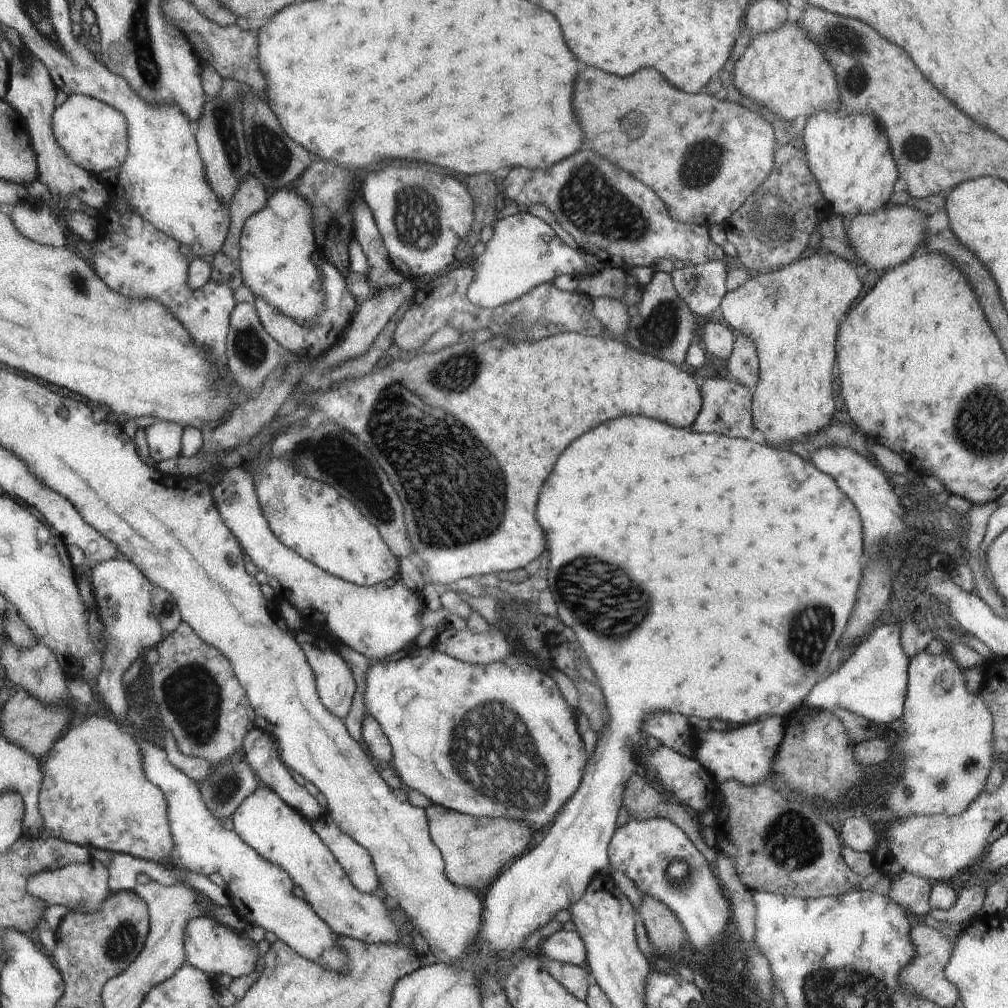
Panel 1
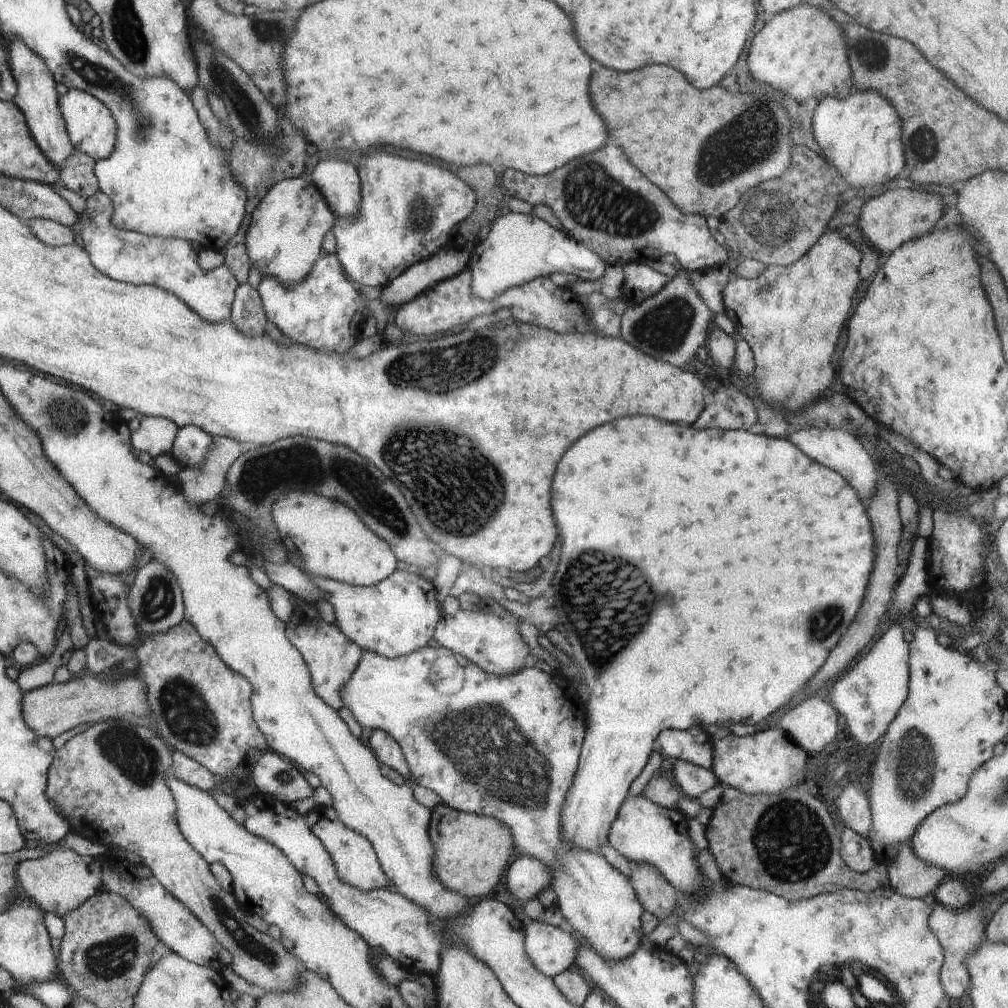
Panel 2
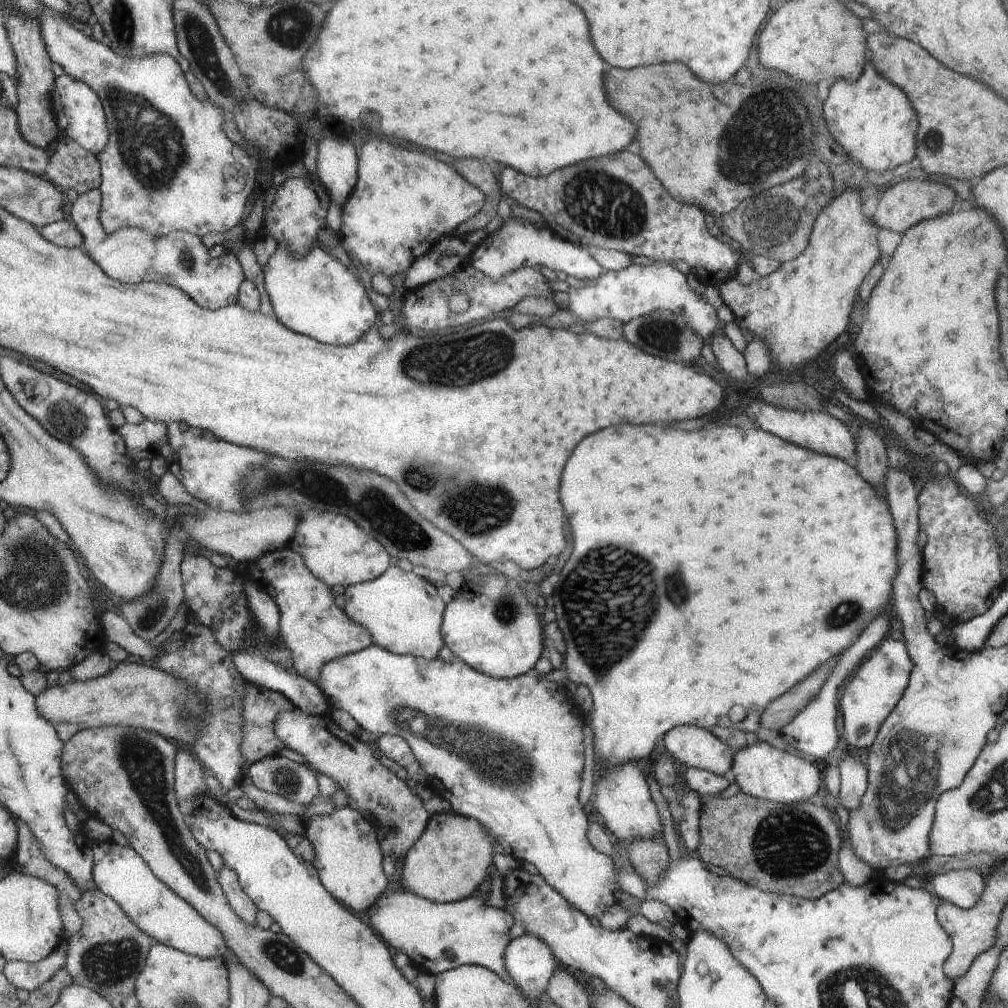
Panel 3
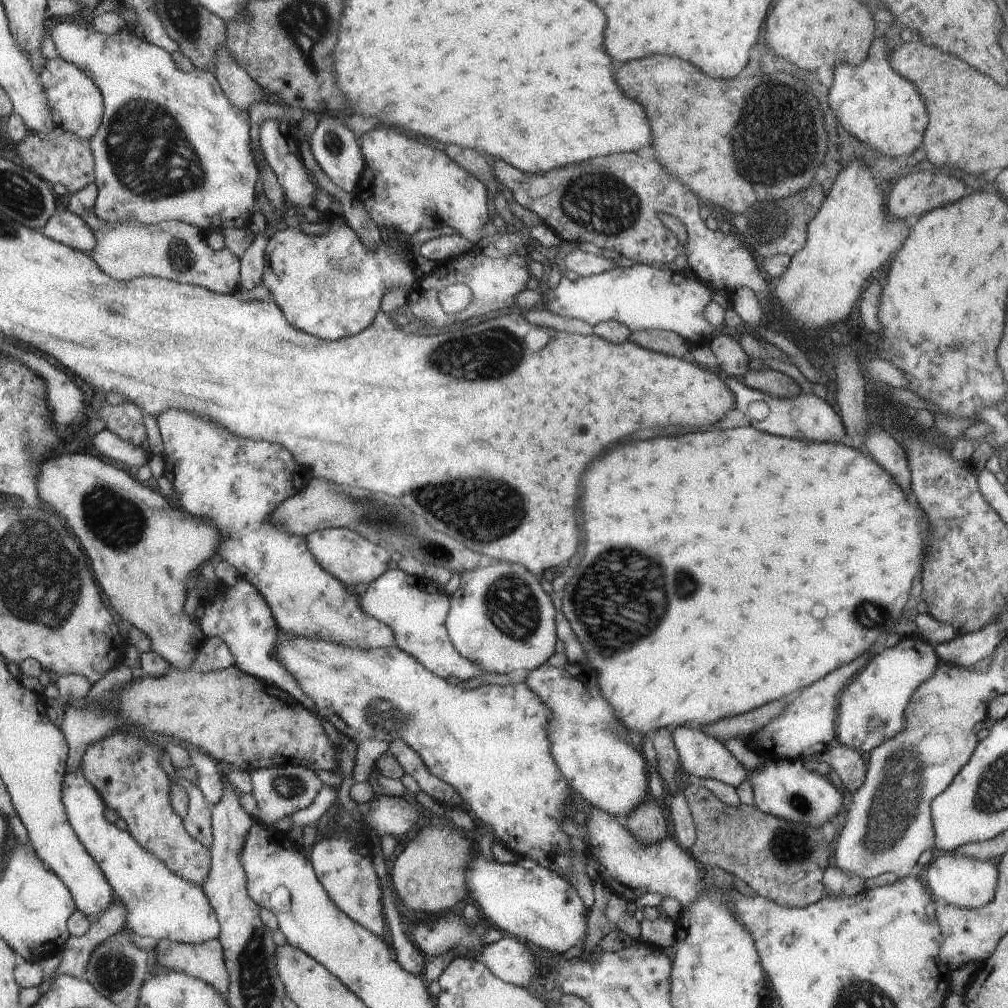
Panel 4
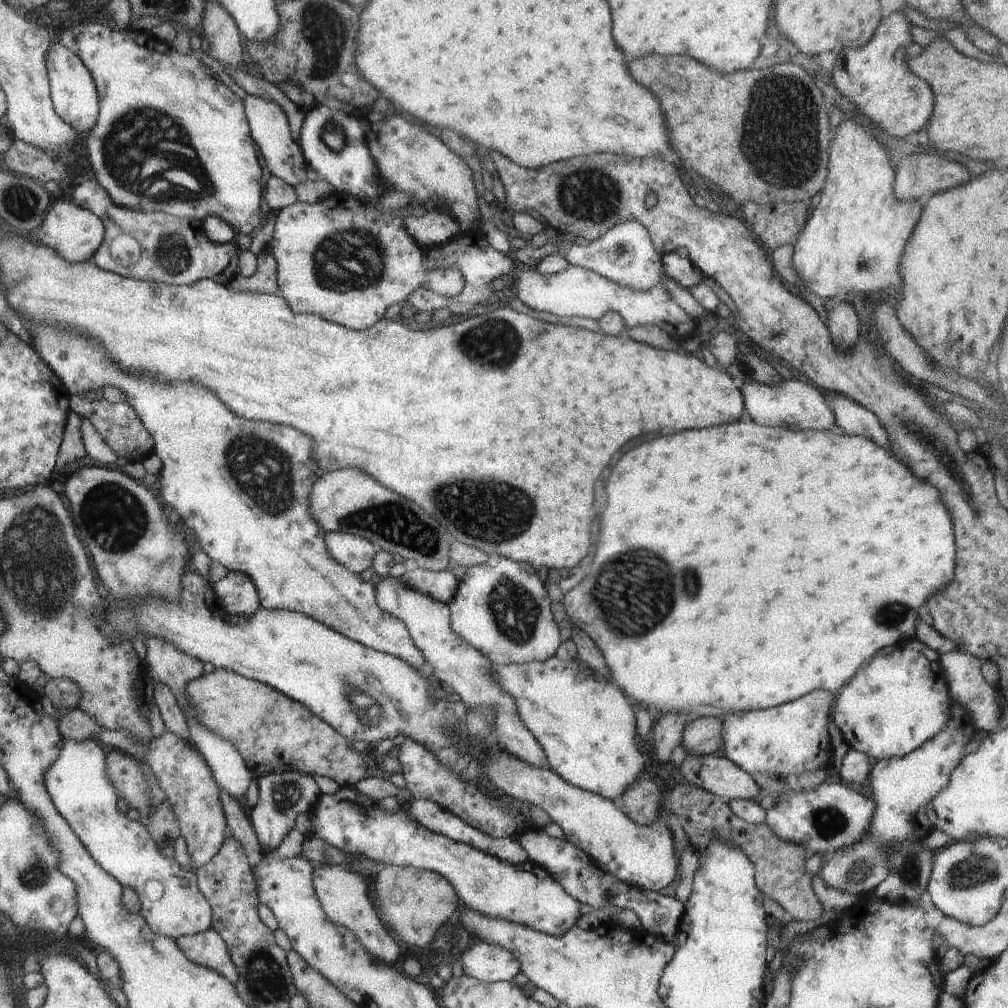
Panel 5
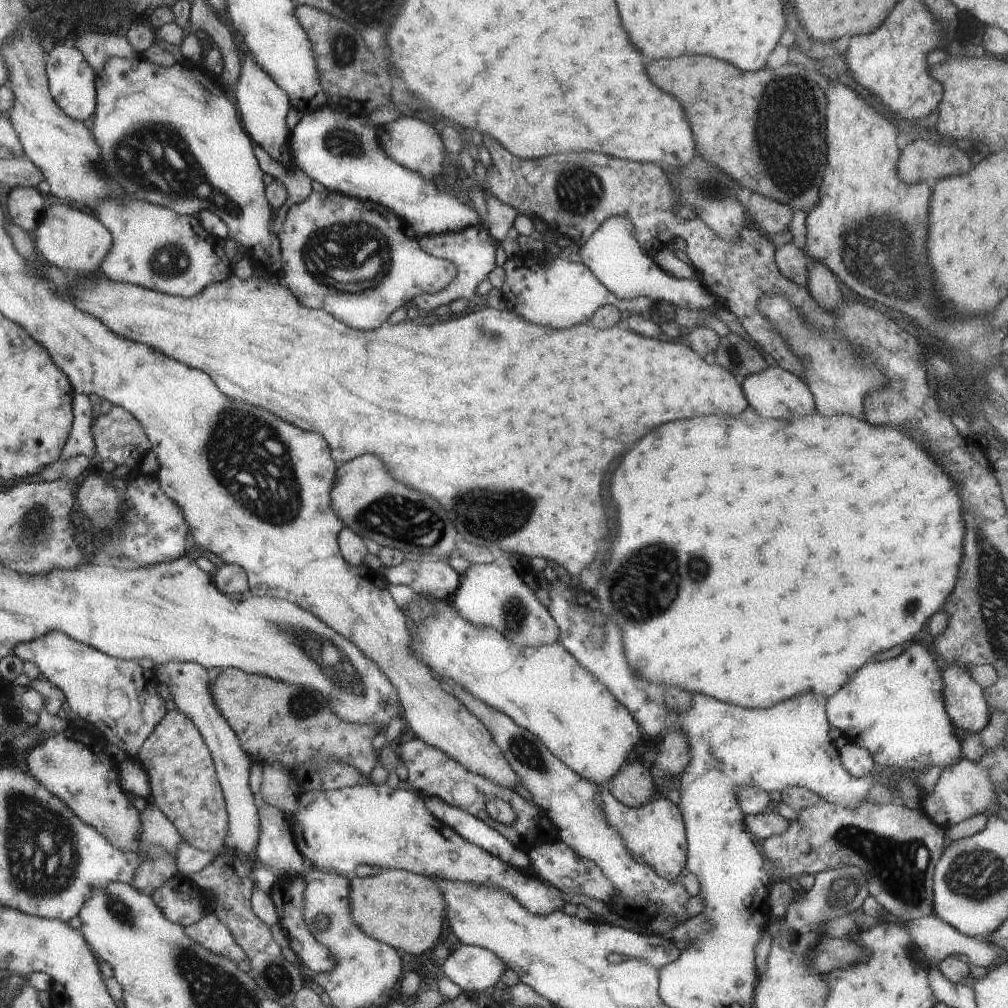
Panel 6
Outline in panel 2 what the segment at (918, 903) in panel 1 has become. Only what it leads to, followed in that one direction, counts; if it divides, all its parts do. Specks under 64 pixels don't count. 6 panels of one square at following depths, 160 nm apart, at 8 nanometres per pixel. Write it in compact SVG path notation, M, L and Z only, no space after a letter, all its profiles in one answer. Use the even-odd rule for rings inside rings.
M906 843L899 844L891 854L895 856L886 868L889 887L895 893L911 899L923 899L928 894L934 894L945 871L914 856Z

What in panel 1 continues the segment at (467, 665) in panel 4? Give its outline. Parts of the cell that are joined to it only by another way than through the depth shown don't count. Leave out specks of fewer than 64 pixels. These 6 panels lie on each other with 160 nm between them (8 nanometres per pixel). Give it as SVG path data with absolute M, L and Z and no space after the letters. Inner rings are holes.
M249 466L227 469L212 492L224 524L238 541L246 559L252 560L268 576L267 583L275 592L274 602L288 601L294 605L307 627L326 626L343 645L372 662L415 644L416 637L422 632L419 620L427 609L422 595L410 592L399 577L371 587L356 586L324 572L282 544L262 514Z

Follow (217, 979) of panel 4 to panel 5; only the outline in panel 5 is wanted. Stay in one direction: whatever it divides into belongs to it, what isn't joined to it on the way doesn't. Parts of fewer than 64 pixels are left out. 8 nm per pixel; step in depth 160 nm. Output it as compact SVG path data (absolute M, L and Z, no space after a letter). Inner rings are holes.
M210 928L206 932L192 936L183 936L175 941L190 962L212 969L233 985L238 980L239 974L230 958L226 943L214 929Z

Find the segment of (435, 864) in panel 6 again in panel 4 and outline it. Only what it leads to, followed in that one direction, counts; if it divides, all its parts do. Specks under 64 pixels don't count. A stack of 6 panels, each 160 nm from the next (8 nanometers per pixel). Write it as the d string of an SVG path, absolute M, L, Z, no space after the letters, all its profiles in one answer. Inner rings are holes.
M482 855L471 860L465 872L465 883L467 884L468 900L478 905L481 917L486 918L495 928L518 936L535 948L544 949L550 953L560 955L574 946L581 949L588 948L584 945L586 934L588 934L588 913L582 899L576 889L565 878L547 868L535 865L531 869L524 869L518 863L488 862Z

